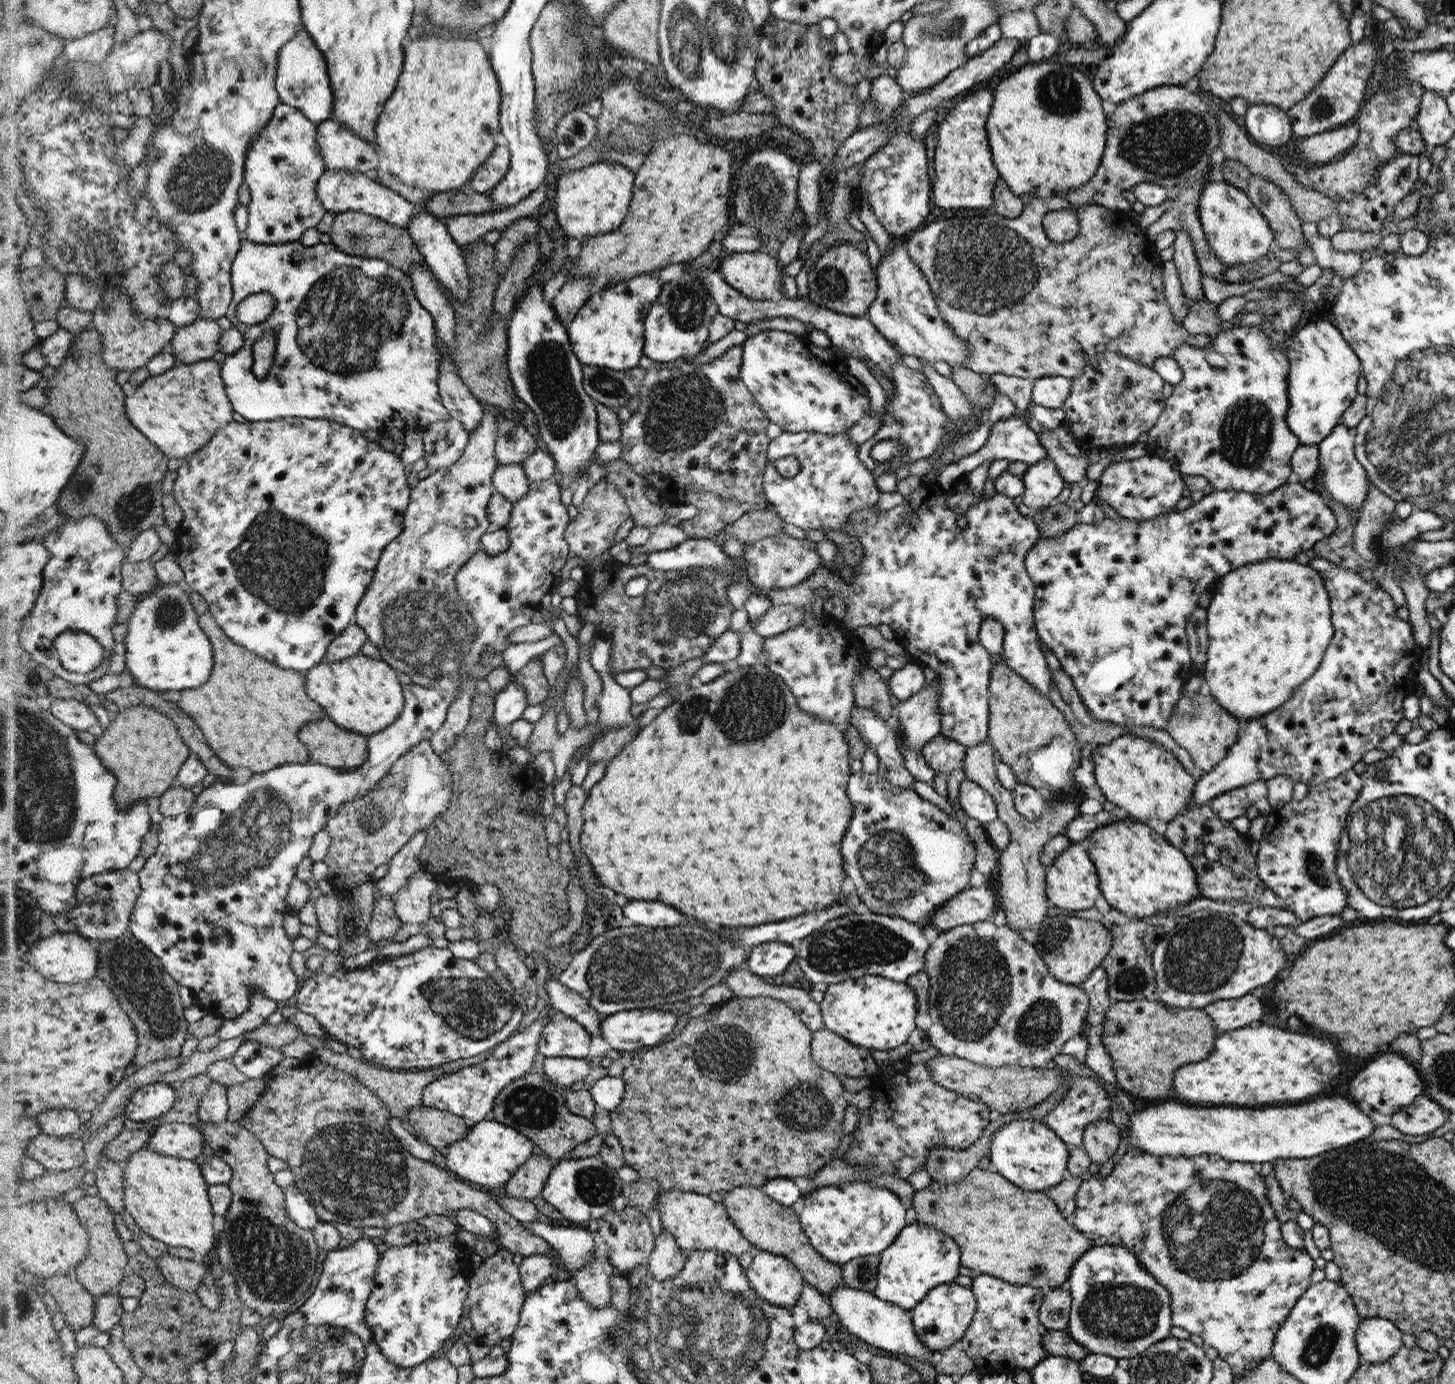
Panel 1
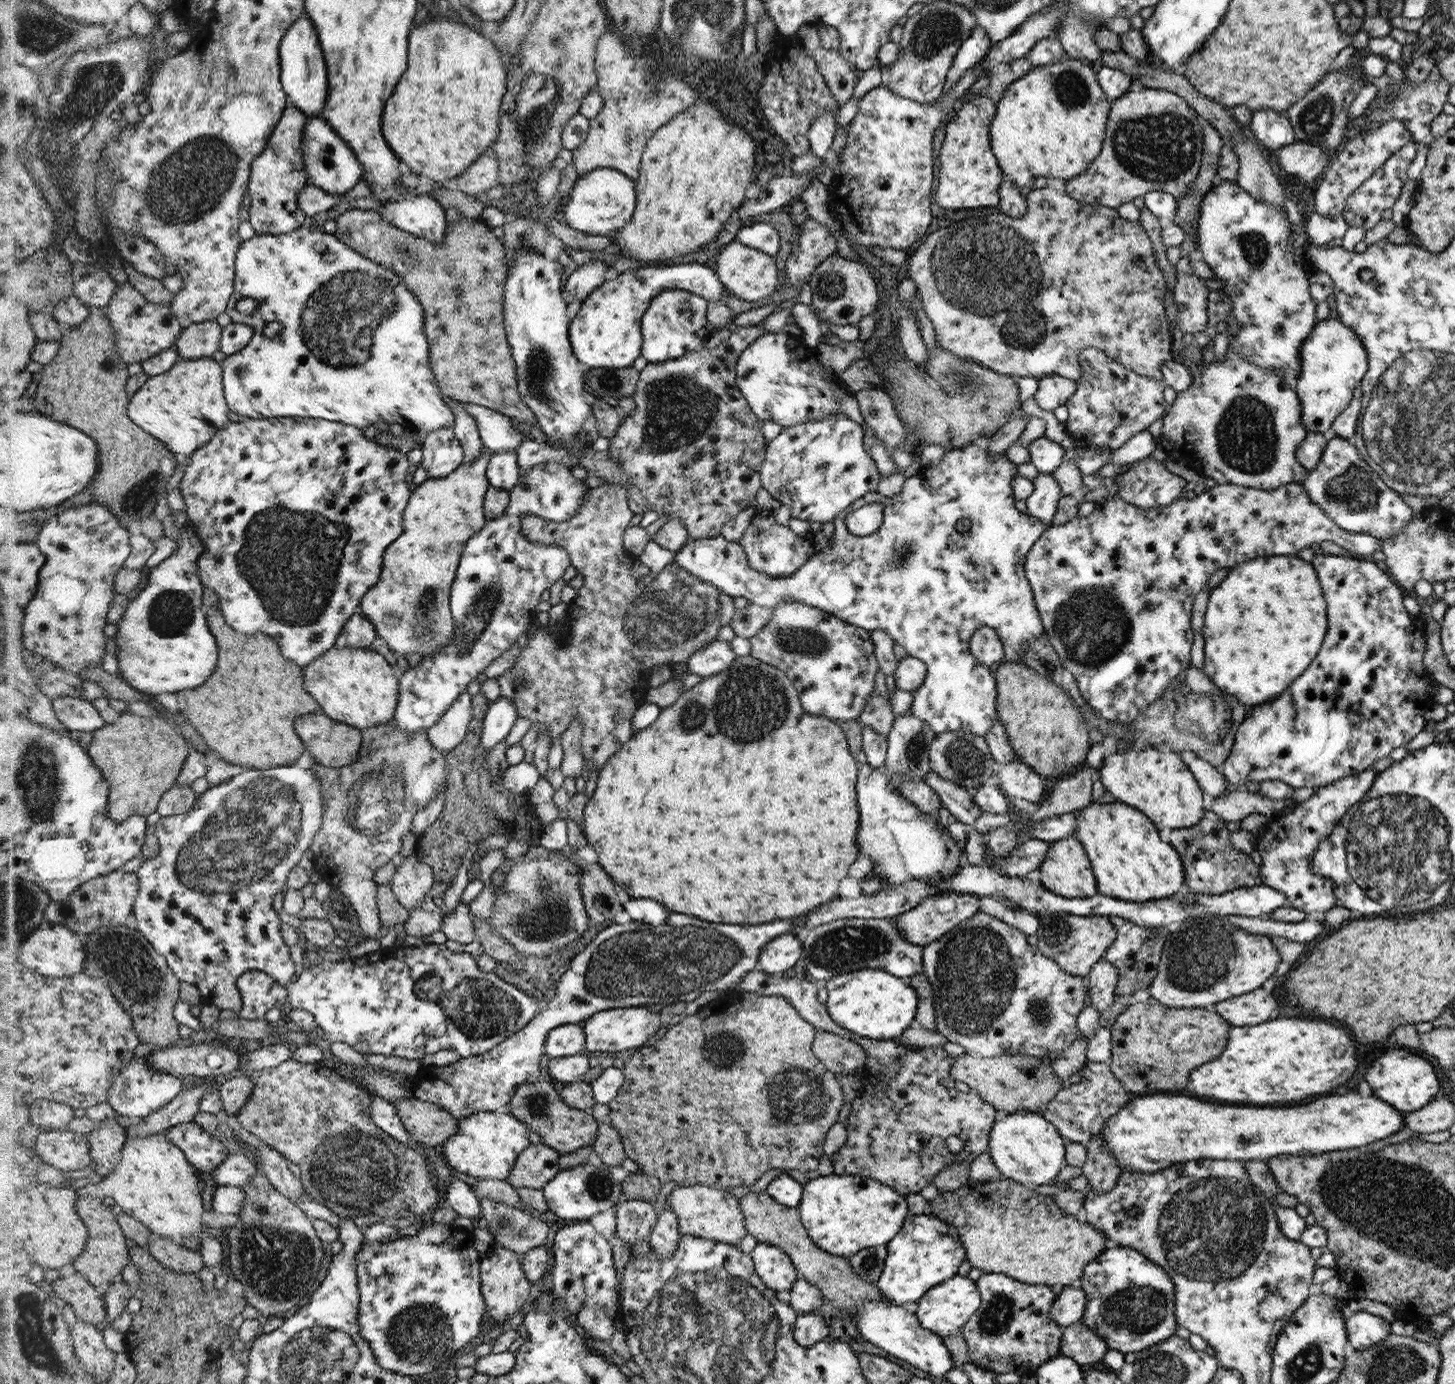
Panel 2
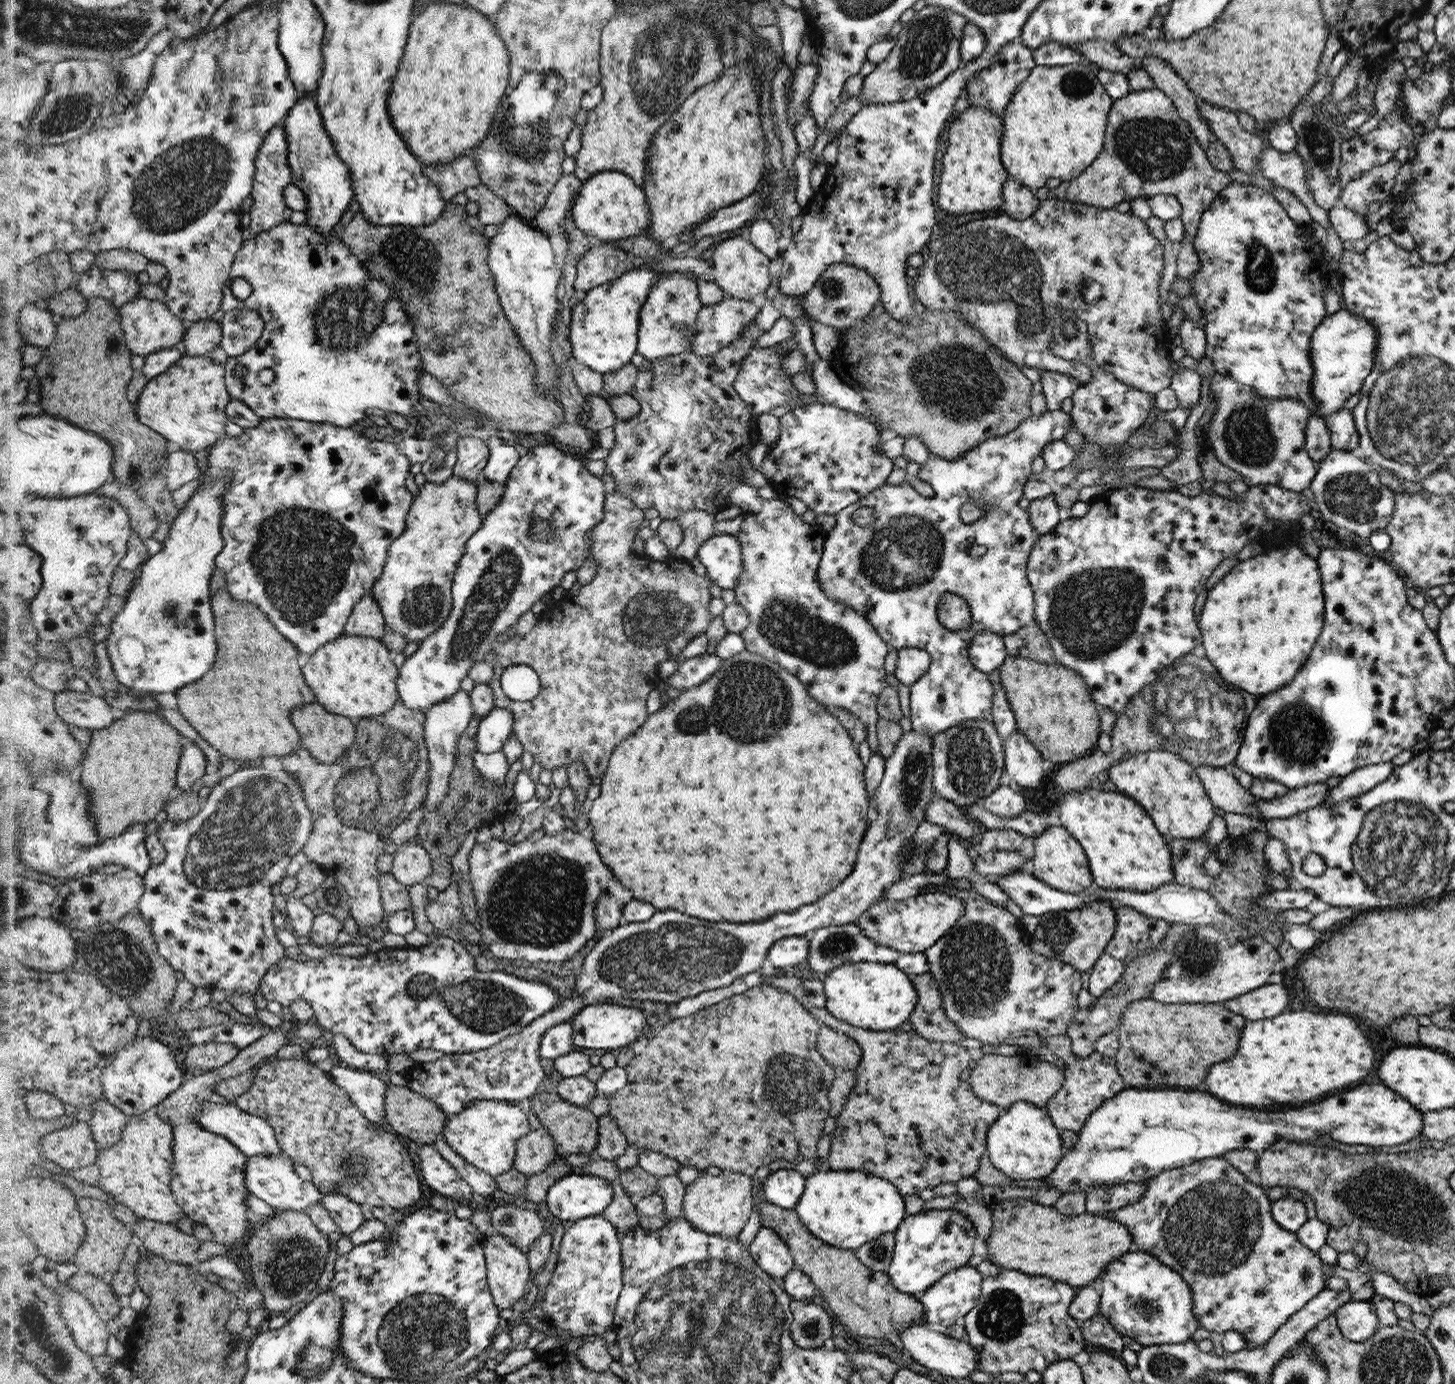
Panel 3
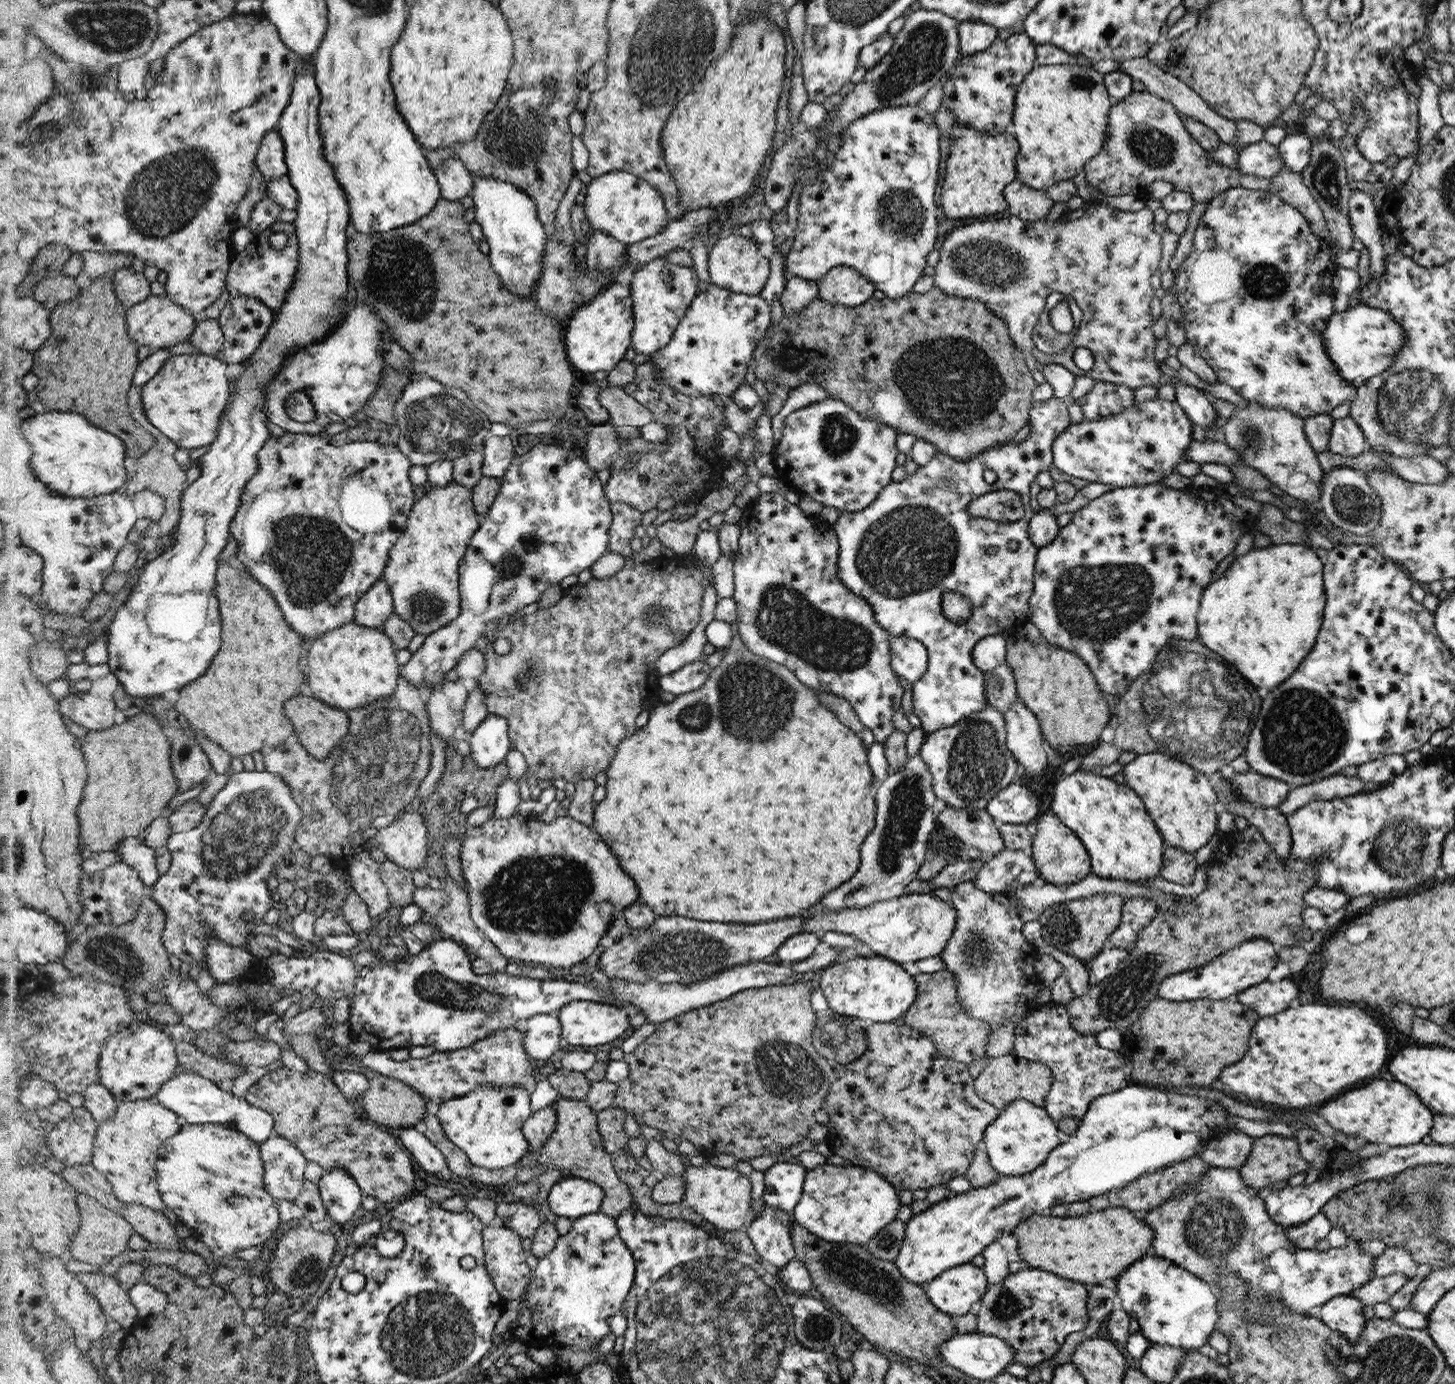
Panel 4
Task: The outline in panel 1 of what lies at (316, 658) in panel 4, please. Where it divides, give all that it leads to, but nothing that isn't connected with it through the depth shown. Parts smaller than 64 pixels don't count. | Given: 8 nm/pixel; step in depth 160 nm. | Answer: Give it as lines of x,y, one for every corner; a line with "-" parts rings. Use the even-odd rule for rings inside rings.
360,654
336,663
323,662
314,666
313,669
309,669
307,674
306,682
310,686
310,698
314,698
314,702
320,702
322,706
326,706
326,714
330,716
330,720
338,722
338,726
342,729
369,737
392,725
405,709
404,687
398,682
396,672
390,667
390,664
382,660
372,660
372,658

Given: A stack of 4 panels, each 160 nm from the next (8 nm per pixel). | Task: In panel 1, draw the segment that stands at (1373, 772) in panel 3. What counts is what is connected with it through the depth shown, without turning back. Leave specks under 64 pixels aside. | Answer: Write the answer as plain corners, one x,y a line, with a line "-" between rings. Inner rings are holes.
1352,769
1346,770
1334,780
1324,784
1308,785
1308,793
1301,801
1292,799
1281,805
1274,817
1270,818
1270,825
1266,833
1259,840
1257,853
1257,875
1284,902
1286,909
1294,913
1302,922
1315,917
1340,915
1349,906
1347,894
1337,875
1336,865
1339,853
1339,840
1345,830
1346,817
1349,816
1352,803
1358,798
1362,788
1362,779

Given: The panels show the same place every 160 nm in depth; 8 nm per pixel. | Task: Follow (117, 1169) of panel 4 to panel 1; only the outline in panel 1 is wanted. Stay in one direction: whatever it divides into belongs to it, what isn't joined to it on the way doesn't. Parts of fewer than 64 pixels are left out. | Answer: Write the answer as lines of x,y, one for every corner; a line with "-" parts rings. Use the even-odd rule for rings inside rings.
146,1147
130,1158
125,1169
127,1210
144,1233
173,1247
190,1248
200,1257
214,1250
220,1236
214,1230
210,1185
199,1161
162,1155

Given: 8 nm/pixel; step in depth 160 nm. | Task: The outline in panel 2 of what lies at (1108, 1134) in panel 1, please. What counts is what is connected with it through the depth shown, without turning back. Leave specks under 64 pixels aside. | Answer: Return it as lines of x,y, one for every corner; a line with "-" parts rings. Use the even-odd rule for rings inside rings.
1092,1137
1086,1148
1086,1164
1081,1169
1089,1181
1089,1190
1094,1194
1110,1194
1110,1190
1118,1184
1121,1168
1116,1164
1114,1156
1110,1156
1102,1146
1102,1137

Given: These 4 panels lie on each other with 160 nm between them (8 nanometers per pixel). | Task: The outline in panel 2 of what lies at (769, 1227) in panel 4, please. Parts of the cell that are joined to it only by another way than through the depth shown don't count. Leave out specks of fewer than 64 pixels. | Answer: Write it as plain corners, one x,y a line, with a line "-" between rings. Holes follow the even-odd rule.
760,1242
750,1252
750,1255
756,1273
766,1286
775,1293
782,1292
782,1290
790,1292
797,1282
800,1272
794,1267
786,1252
777,1246

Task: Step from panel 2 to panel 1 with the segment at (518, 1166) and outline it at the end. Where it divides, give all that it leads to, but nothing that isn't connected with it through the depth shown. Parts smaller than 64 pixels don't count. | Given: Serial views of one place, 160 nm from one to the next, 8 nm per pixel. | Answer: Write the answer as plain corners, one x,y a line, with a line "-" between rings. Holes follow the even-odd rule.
546,1154
530,1157
529,1161
513,1174
513,1178
510,1178
503,1190
510,1197
532,1201
541,1195
552,1167
553,1164

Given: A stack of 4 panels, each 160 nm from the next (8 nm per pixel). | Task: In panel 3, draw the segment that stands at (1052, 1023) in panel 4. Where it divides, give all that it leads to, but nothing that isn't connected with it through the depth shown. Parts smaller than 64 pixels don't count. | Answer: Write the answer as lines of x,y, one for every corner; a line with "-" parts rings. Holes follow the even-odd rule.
1067,1034
1060,1036
1046,1036
1044,1039
1044,1047
1051,1050
1058,1058
1062,1058
1066,1063
1065,1082
1062,1088
1058,1090
1057,1094
1044,1107
1046,1113
1053,1119
1058,1130
1063,1132
1070,1130
1080,1134
1084,1129
1086,1120
1090,1115
1094,1114
1103,1102
1109,1100
1122,1090
1128,1088
1125,1085
1125,1079
1122,1078
1121,1073
1117,1070
1117,1061
1114,1057
1107,1057
1106,1055
1094,1052
1088,1058
1082,1060
1073,1055
1072,1039

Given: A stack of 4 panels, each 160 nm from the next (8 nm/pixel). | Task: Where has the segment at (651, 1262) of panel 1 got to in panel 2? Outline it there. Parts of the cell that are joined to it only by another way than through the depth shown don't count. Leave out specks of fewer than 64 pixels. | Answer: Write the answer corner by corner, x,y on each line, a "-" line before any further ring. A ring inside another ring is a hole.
667,1200
665,1206
648,1238
651,1250
660,1259
666,1259
666,1257
674,1255
674,1249
678,1246
680,1235
677,1216
672,1212
670,1205
667,1204

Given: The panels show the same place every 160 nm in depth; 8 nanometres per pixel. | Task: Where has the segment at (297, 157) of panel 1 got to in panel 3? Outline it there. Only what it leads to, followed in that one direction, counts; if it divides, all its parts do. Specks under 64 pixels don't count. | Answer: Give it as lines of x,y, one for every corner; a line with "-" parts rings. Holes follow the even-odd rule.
284,121
269,130
258,154
257,178
254,178
254,204
250,210
252,218
250,230
254,234
274,229
274,226
282,223
292,222
295,218
295,212
285,201
285,190
293,182
293,172
289,165
289,141
283,123

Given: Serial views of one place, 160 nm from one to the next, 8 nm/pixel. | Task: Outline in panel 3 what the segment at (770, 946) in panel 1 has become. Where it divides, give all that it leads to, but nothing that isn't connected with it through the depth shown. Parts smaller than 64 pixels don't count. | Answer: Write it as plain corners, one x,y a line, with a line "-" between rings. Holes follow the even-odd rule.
787,936
781,938
768,952
768,960
778,969
791,969
804,962
809,951
809,941
805,937

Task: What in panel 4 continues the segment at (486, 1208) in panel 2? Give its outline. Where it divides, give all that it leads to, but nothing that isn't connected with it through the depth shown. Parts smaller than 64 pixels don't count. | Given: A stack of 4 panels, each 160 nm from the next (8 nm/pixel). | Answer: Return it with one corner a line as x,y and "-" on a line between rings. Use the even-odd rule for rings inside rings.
498,1201
496,1216
502,1218
503,1226
510,1227
522,1235
522,1238
531,1240
542,1225
540,1214
533,1206
522,1203

